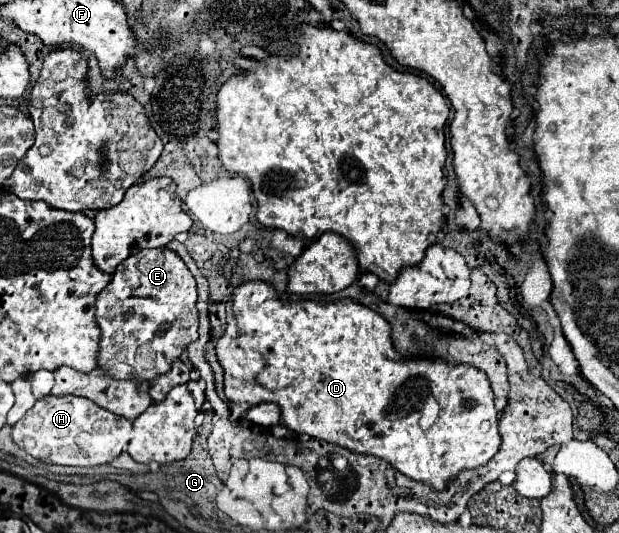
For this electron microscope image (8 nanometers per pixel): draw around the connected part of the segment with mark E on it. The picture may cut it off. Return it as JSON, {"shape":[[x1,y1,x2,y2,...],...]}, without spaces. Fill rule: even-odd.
{"shape":[[143,249,127,257,115,273,111,283,97,295,95,319,101,329,97,349,97,367,113,379,143,379,153,381,167,373,171,363,197,339,197,283,181,257,171,249]]}

